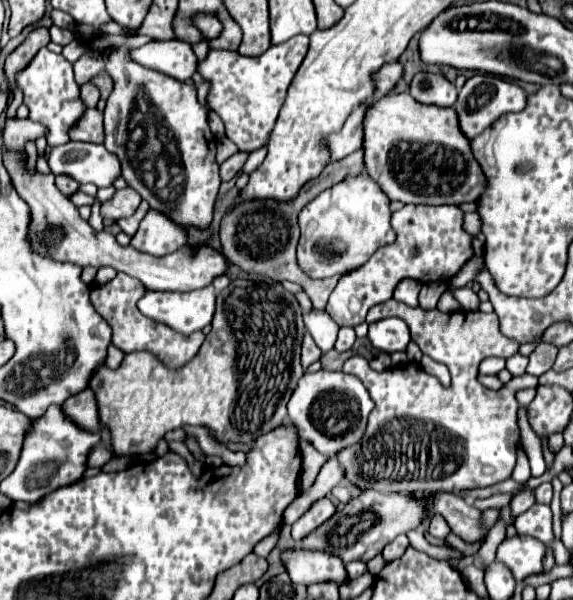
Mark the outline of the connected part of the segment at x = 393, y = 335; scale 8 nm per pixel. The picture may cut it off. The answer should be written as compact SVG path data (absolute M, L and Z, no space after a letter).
M384 318L370 324L368 340L382 352L404 352L410 342L410 330L400 318Z

